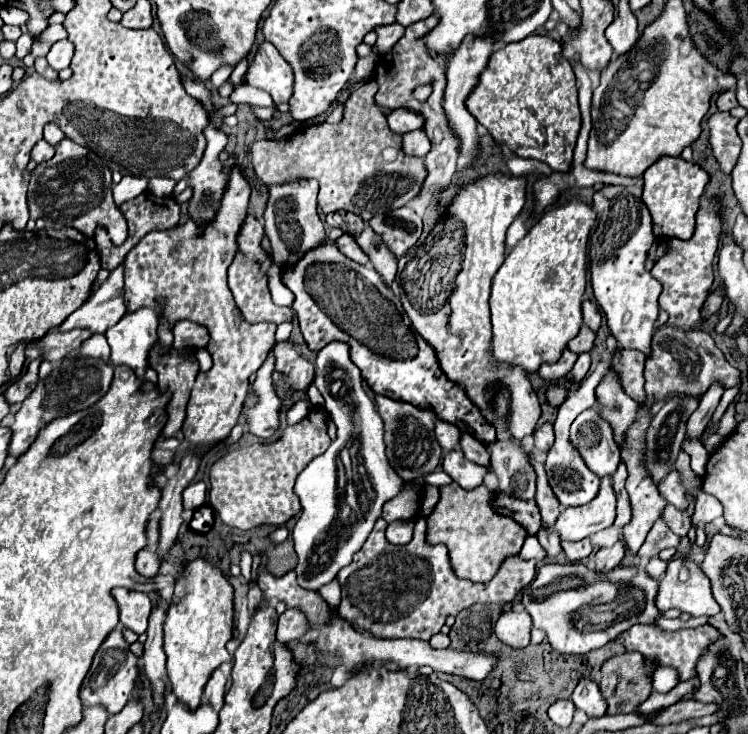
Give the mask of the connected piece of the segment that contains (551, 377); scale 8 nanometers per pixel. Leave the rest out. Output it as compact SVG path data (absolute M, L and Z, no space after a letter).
M564 350L558 362L554 362L554 364L542 364L540 370L538 370L538 374L542 376L542 380L548 380L548 382L560 380L560 378L564 378L564 376L572 370L576 358L578 358L578 356L576 356L574 352Z

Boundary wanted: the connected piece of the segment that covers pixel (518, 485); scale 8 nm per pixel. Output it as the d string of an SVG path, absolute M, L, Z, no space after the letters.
M496 440L490 444L490 470L498 478L498 492L518 498L534 500L536 474L528 464L528 454L514 440Z

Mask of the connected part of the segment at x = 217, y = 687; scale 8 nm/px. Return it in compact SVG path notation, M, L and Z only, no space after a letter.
M216 670L204 688L204 698L212 708L218 708L218 712L224 706L224 690L226 690L226 678L222 676L220 670Z

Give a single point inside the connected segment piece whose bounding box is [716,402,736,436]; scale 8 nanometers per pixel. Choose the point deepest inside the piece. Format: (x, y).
(728, 423)

